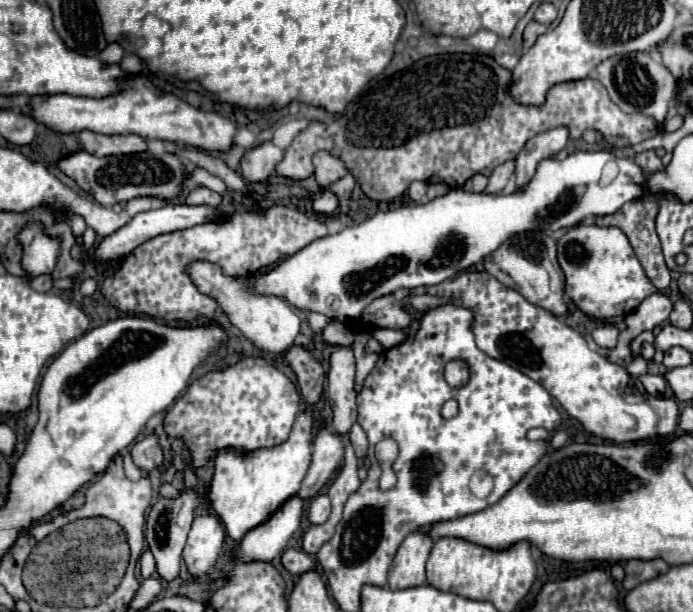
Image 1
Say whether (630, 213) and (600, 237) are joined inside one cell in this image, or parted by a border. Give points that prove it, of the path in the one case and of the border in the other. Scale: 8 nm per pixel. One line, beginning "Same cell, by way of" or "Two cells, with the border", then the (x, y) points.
Two cells, with the border (595, 224), (602, 227), (620, 228), (621, 232), (625, 233), (635, 251), (635, 256), (639, 259), (639, 264), (643, 267), (651, 284), (658, 291)

